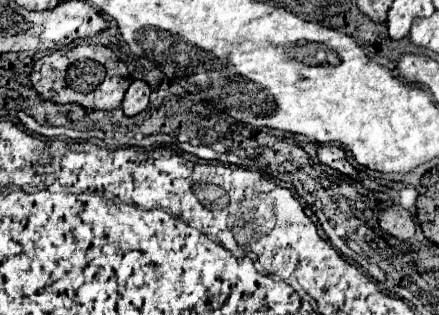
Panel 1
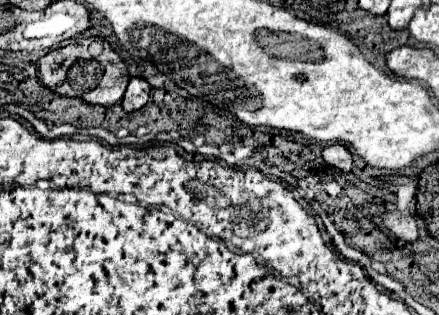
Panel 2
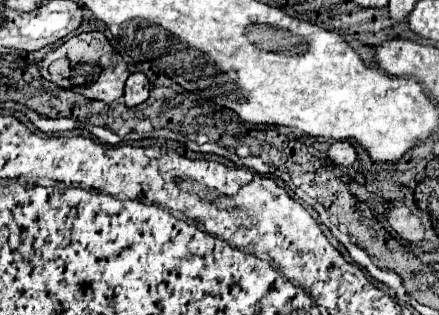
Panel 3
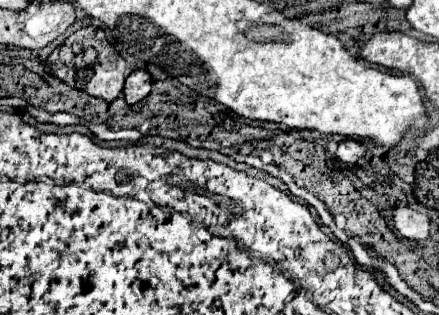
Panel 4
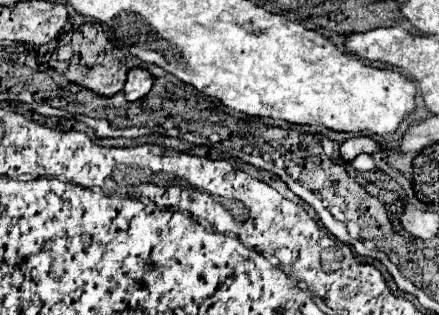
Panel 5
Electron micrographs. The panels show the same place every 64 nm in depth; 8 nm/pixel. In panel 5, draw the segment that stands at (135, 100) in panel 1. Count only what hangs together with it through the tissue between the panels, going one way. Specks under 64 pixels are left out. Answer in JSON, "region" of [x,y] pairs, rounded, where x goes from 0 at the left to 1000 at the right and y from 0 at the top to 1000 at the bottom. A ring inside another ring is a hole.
{"region":[[[301,216],[292,229],[292,254],[287,254],[287,273],[282,273],[282,305],[301,324],[301,317],[314,317],[323,305],[333,305],[346,279],[346,241],[337,222],[328,216]]]}

